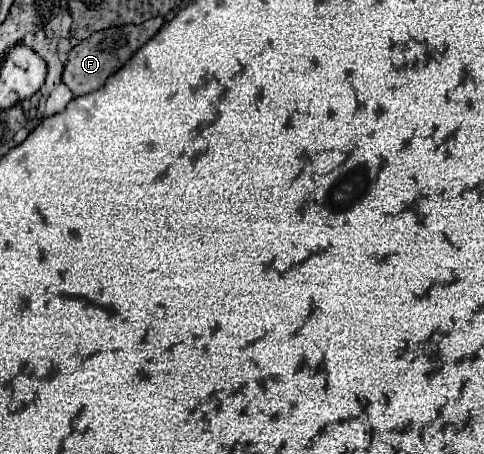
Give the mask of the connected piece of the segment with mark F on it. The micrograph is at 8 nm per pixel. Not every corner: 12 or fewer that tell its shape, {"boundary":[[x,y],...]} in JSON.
{"boundary":[[162,17],[110,27],[70,49],[76,95],[100,89],[158,33]]}

